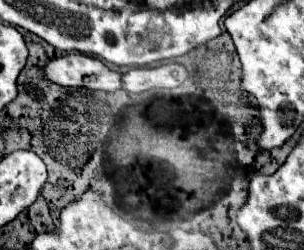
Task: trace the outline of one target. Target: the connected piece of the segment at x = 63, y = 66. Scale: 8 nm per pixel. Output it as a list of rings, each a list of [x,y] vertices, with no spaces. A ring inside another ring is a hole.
[[[66,54],[46,64],[48,80],[60,86],[84,86],[90,90],[116,92],[122,88],[122,74],[108,70],[104,62],[86,54]]]

